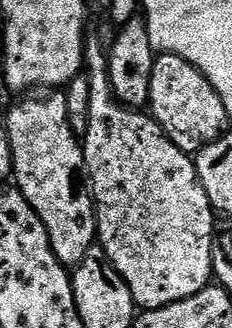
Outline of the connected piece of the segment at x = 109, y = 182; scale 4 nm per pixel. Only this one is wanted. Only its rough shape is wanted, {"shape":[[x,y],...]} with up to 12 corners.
{"shape":[[85,43],[97,235],[142,310],[214,280],[215,210]]}

